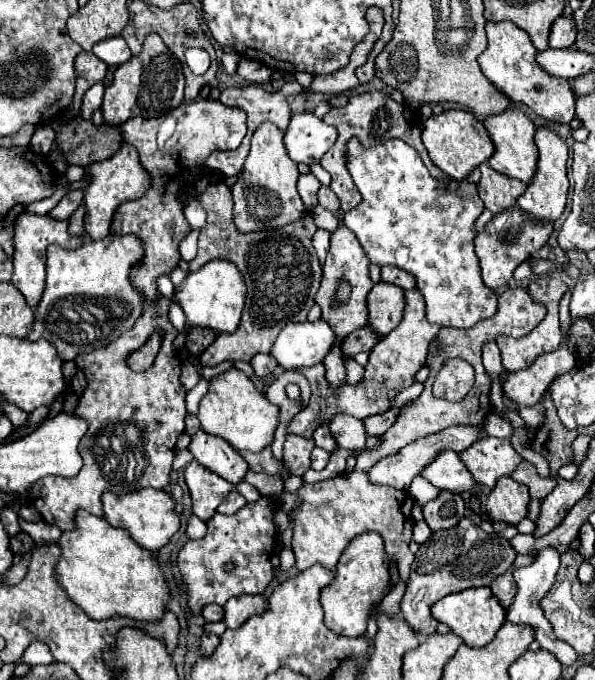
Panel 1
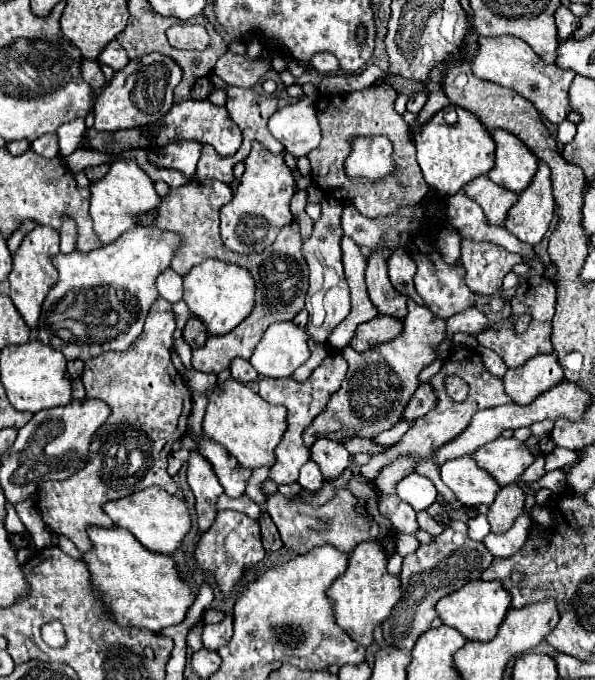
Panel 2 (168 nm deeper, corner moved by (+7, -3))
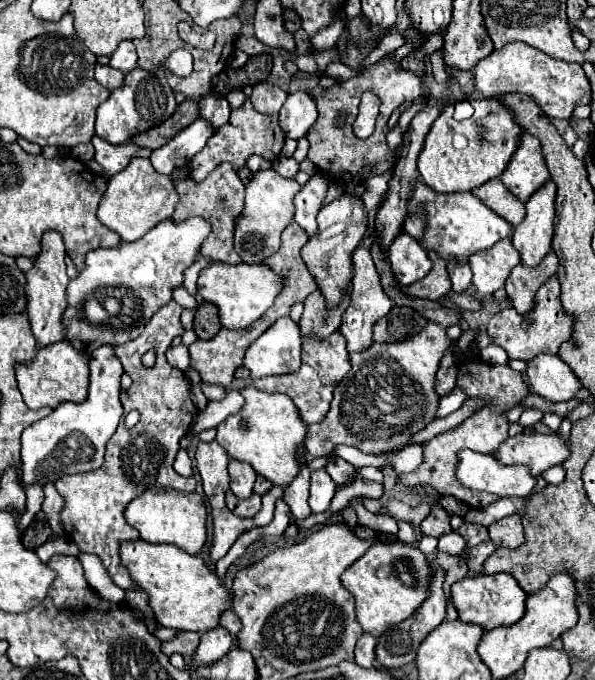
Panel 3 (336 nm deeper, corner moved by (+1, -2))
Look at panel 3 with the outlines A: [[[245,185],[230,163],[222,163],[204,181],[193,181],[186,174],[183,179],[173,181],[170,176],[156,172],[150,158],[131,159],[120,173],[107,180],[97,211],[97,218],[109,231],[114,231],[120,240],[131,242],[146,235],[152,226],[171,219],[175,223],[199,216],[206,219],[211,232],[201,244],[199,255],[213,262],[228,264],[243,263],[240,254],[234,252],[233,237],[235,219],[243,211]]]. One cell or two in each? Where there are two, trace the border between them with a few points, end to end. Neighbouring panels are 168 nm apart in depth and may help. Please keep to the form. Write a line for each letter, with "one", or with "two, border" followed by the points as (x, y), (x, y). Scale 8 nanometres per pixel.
A: two, border (173, 181), (178, 200), (171, 212), (171, 218)

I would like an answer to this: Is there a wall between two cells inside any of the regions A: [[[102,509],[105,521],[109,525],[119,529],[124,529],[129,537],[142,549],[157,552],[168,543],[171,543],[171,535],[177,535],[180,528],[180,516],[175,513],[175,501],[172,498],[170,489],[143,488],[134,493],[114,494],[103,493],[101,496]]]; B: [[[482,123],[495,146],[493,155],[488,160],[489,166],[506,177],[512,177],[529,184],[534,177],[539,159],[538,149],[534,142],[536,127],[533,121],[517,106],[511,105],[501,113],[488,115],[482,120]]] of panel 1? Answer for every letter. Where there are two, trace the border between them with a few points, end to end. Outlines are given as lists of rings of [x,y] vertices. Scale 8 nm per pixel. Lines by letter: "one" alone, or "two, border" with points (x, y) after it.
A: one
B: one

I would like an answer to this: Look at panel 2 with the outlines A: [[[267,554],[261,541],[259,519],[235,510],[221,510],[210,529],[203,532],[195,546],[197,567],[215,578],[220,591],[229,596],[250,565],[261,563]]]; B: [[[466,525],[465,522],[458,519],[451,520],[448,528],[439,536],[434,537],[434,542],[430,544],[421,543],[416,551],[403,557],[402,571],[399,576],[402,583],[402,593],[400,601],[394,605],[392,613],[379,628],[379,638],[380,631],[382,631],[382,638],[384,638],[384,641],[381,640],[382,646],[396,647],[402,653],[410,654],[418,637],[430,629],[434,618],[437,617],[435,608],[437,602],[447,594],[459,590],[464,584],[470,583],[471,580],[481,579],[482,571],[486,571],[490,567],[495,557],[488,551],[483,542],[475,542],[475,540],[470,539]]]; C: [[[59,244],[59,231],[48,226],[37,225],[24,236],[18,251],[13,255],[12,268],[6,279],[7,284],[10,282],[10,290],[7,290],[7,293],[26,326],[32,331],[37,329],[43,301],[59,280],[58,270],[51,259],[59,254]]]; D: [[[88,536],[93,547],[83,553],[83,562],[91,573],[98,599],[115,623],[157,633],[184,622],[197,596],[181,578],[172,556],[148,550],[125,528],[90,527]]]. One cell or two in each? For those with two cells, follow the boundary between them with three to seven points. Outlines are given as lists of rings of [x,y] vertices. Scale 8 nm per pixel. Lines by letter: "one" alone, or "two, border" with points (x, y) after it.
A: one
B: one
C: one
D: one

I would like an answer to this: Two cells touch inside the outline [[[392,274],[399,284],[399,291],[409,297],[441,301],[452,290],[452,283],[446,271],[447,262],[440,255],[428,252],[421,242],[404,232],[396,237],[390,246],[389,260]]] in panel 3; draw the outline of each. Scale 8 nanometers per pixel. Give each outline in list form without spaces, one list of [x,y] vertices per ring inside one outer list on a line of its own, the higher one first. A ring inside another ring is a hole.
[[[404,232],[390,246],[392,274],[399,286],[408,286],[428,275],[433,264],[428,250],[421,242]]]
[[[432,253],[433,264],[426,277],[408,286],[399,286],[399,291],[409,297],[441,301],[452,290],[452,283],[446,271],[447,262],[440,255]]]

